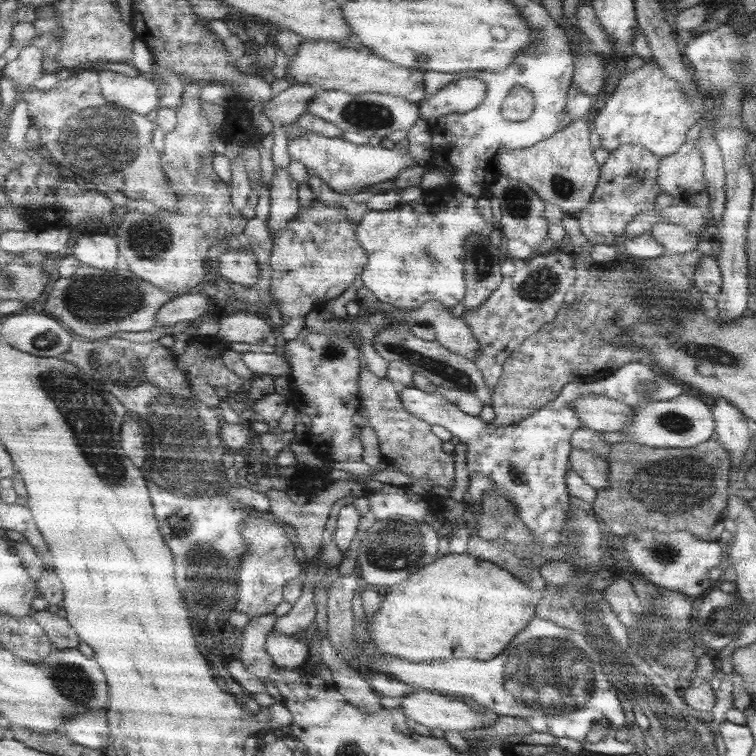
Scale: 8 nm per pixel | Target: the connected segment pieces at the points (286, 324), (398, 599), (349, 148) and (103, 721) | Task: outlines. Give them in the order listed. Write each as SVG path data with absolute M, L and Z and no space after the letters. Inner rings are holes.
M317 197L309 209L302 209L300 214L290 220L288 226L283 229L272 230L270 217L267 222L273 239L273 249L269 258L272 267L271 292L279 302L279 308L283 315L281 328L283 336L287 341L296 340L307 327L308 316L315 310L314 306L318 302L327 304L334 298L342 296L356 280L363 277L370 255L357 235L361 221L352 220L344 206L331 206Z
M448 553L446 555L442 555L438 557L434 562L427 564L414 574L410 575L410 578L406 582L400 584L400 586L396 586L396 588L392 588L390 592L388 592L388 596L382 596L382 600L386 600L384 604L380 604L382 606L382 610L378 610L376 616L376 620L370 621L370 623L366 619L367 625L367 633L370 633L370 636L373 638L369 638L372 640L374 644L376 644L376 648L380 650L380 652L384 654L392 654L392 656L400 656L400 658L404 658L404 660L416 660L416 662L434 662L434 660L448 660L448 658L474 658L474 660L490 660L492 656L496 657L500 655L500 652L514 640L514 636L518 634L518 632L522 632L528 623L535 617L536 607L532 604L532 596L533 591L528 585L525 585L521 582L519 578L516 578L511 572L496 566L496 564L492 564L492 561L482 560L479 557L470 556L466 553ZM436 598L456 598L456 600L460 600L460 602L430 602L430 600L436 600Z
M304 131L300 138L291 140L288 150L292 160L301 160L308 166L312 176L324 180L334 191L340 194L366 192L368 186L397 180L405 170L419 164L412 156L407 144L394 149L379 146L356 145L344 137L322 136L320 133Z
M85 712L71 718L63 726L63 733L80 746L109 752L111 726L104 712Z

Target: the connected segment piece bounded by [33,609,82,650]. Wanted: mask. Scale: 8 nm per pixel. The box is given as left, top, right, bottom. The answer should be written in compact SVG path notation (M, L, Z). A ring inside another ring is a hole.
M48 609L34 612L33 617L46 629L58 649L77 649L82 644L67 617L52 614Z

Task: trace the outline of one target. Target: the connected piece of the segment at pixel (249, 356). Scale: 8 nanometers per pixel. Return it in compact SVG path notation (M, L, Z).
M253 349L242 355L247 366L257 375L288 376L290 379L293 375L293 364L278 352L264 353Z

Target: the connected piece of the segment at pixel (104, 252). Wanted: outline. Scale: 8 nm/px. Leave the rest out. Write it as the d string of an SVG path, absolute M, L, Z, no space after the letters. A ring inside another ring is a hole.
M108 234L82 236L77 241L77 251L82 265L112 270L123 264L119 239Z

